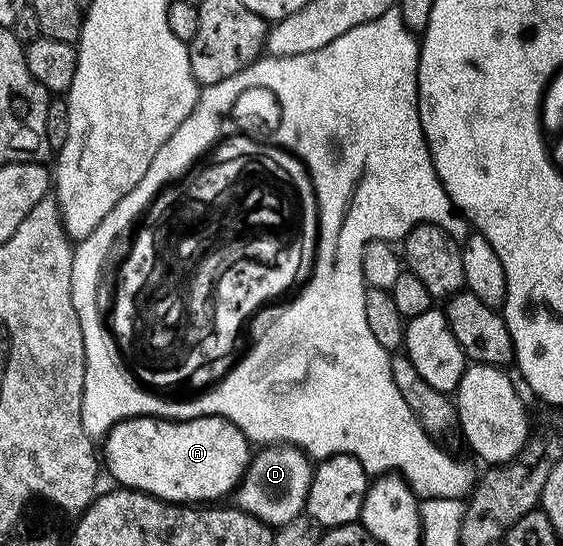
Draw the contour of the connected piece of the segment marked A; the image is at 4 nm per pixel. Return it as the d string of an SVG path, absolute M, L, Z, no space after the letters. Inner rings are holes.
M216 414L183 422L159 416L135 417L113 421L102 442L103 465L108 465L121 487L141 490L165 502L212 504L227 499L224 497L240 485L248 467L250 443L230 420Z

